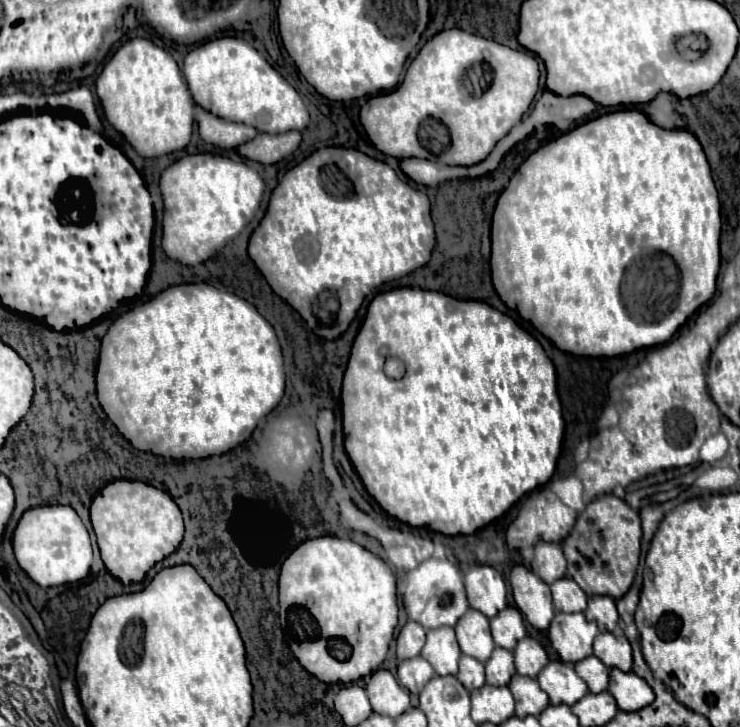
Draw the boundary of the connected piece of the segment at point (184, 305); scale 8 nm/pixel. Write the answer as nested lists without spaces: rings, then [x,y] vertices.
[[[206,282],[172,286],[150,302],[116,318],[102,338],[98,372],[98,402],[114,426],[142,452],[190,460],[224,454],[244,444],[258,422],[284,396],[284,362],[274,328],[246,300],[220,292]]]

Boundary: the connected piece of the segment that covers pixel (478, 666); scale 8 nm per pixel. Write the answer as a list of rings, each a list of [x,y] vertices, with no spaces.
[[[462,656],[460,658],[460,670],[456,674],[456,678],[464,684],[464,688],[468,692],[478,690],[480,686],[486,684],[486,676],[484,676],[484,664],[470,658],[470,656]]]

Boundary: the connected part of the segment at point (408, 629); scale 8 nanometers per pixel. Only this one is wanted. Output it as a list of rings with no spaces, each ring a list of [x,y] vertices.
[[[408,622],[398,636],[398,646],[396,646],[396,656],[398,660],[408,660],[420,654],[426,642],[426,630],[418,622]]]

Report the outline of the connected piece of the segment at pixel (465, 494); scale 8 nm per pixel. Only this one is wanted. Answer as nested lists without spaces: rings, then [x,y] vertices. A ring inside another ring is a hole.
[[[398,288],[392,292],[380,292],[368,306],[366,320],[354,340],[352,354],[348,360],[348,368],[344,374],[342,386],[342,420],[344,420],[344,446],[346,452],[360,474],[368,494],[394,518],[414,528],[430,528],[434,532],[456,536],[456,534],[474,534],[478,528],[488,526],[492,520],[500,518],[514,502],[518,502],[526,492],[536,490],[538,486],[548,484],[554,474],[556,460],[562,448],[564,436],[564,418],[562,406],[558,398],[554,364],[546,356],[544,348],[524,332],[510,316],[494,310],[486,302],[476,300],[456,300],[440,292],[416,290],[416,288]],[[376,348],[386,348],[388,356],[402,358],[406,364],[406,374],[402,380],[390,380],[384,374],[384,356],[376,352]]]

